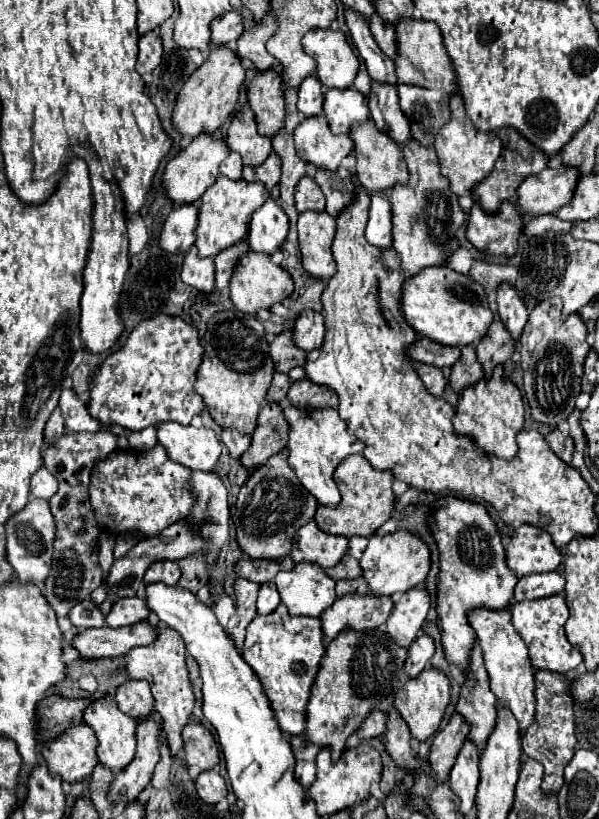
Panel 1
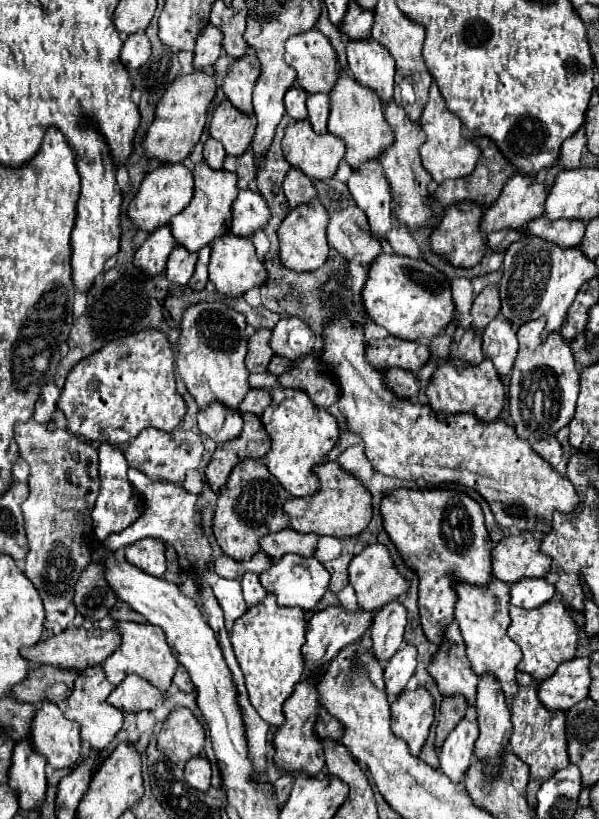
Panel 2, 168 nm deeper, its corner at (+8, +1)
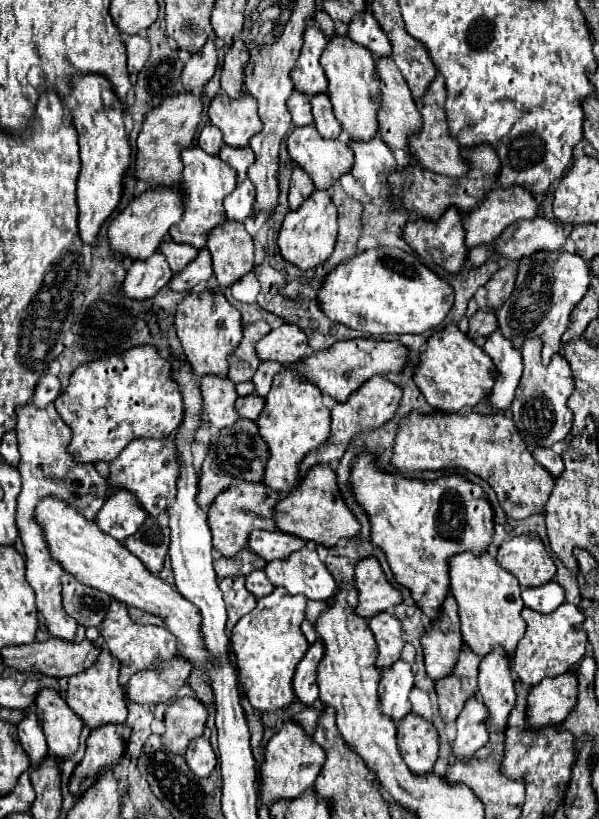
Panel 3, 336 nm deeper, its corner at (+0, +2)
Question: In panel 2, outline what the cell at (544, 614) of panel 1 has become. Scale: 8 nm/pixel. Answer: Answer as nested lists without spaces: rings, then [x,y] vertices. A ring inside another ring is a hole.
[[[559,598],[549,600],[537,610],[523,610],[517,606],[511,606],[511,626],[507,630],[511,640],[521,648],[523,658],[517,666],[519,672],[531,674],[537,682],[553,676],[557,666],[565,660],[575,658],[577,650],[577,624],[571,616],[571,612],[565,608],[565,604]]]

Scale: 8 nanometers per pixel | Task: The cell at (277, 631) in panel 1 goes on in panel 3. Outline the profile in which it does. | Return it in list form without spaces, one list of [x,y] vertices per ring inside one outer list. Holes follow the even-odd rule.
[[[275,587],[271,595],[257,599],[257,607],[243,615],[231,631],[231,647],[239,661],[239,681],[249,703],[257,711],[283,711],[295,699],[295,669],[309,649],[301,631],[301,623],[305,621],[305,601],[303,595],[291,595],[285,589]]]

